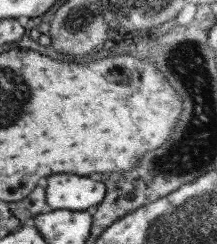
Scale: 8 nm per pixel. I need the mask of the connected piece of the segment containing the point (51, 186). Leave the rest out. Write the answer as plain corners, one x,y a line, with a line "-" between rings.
53,174
47,178
45,200
52,210
91,211
103,196
105,186
89,178
73,174

